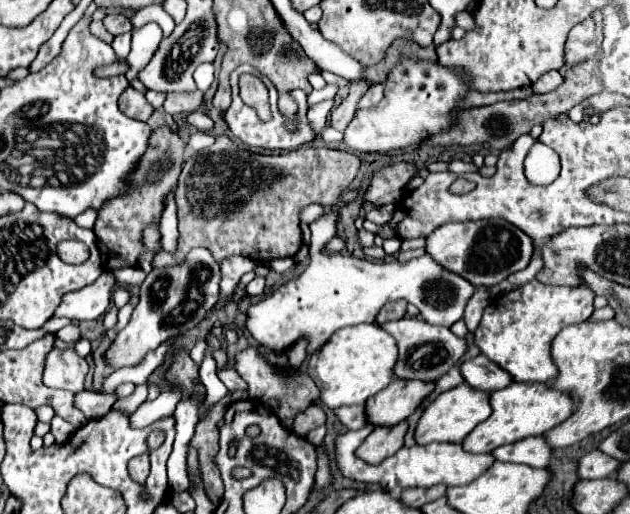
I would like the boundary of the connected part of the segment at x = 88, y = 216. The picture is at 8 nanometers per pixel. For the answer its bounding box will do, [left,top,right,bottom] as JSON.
[74,209,97,229]

